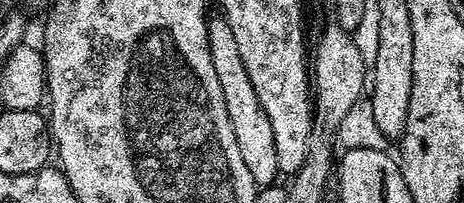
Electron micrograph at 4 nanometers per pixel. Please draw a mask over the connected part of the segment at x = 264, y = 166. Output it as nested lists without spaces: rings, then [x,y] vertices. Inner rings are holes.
[[[211,16],[206,23],[208,51],[212,55],[212,67],[216,67],[216,79],[220,79],[220,91],[224,91],[224,107],[228,107],[228,119],[232,123],[232,135],[236,135],[236,147],[240,147],[240,155],[248,166],[255,185],[261,187],[275,184],[277,177],[274,176],[279,176],[280,170],[276,163],[272,122],[269,121],[264,107],[260,107],[256,87],[252,87],[252,79],[248,75],[248,67],[244,67],[244,59],[240,59],[240,43],[236,43],[232,27],[225,16],[217,16]]]

